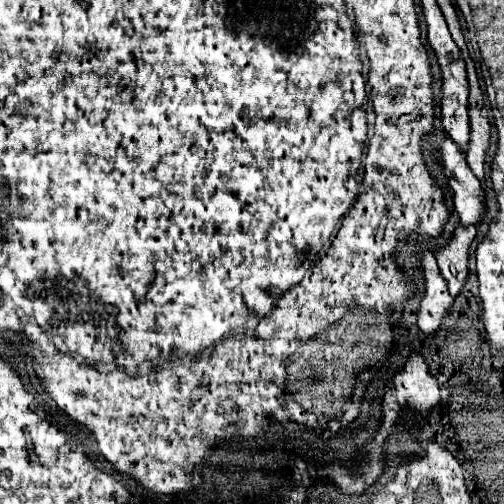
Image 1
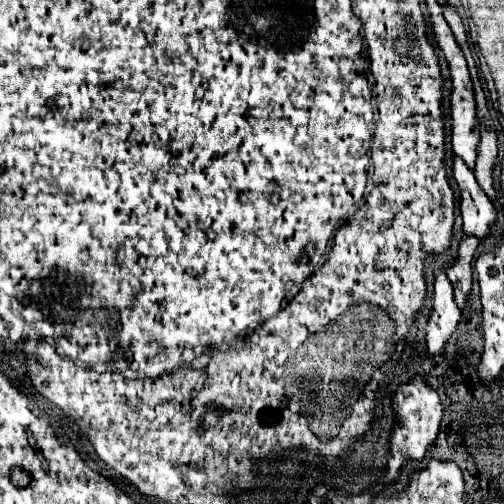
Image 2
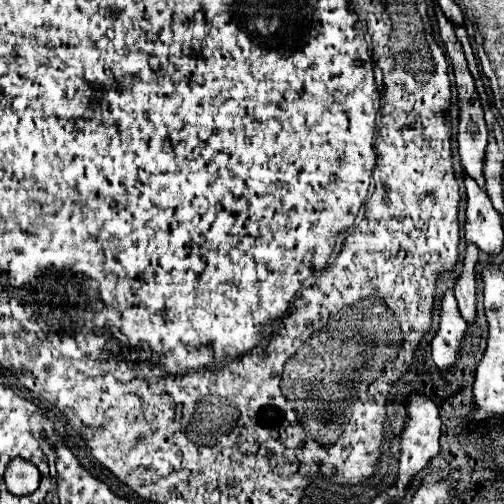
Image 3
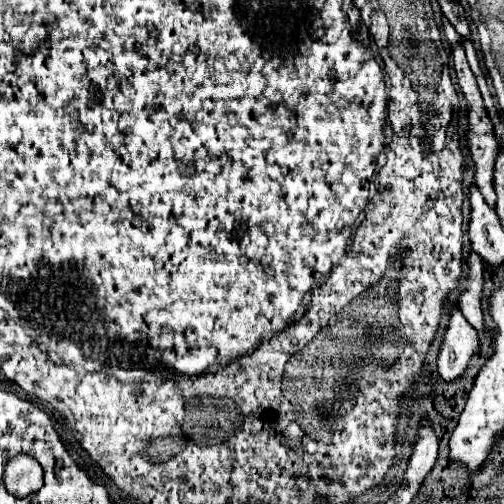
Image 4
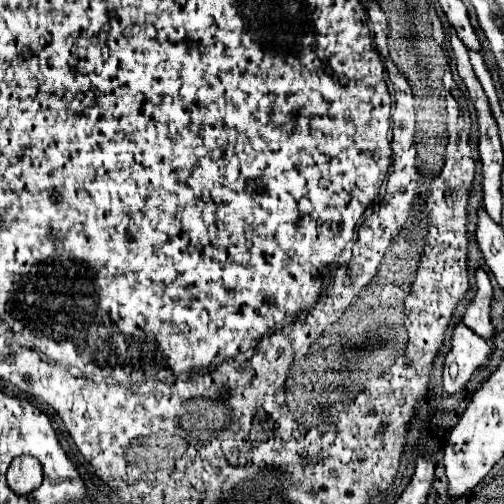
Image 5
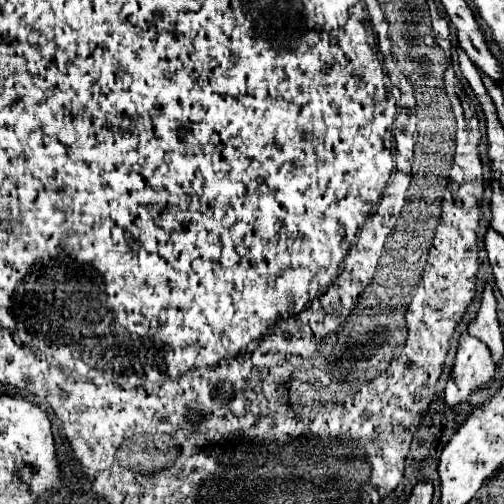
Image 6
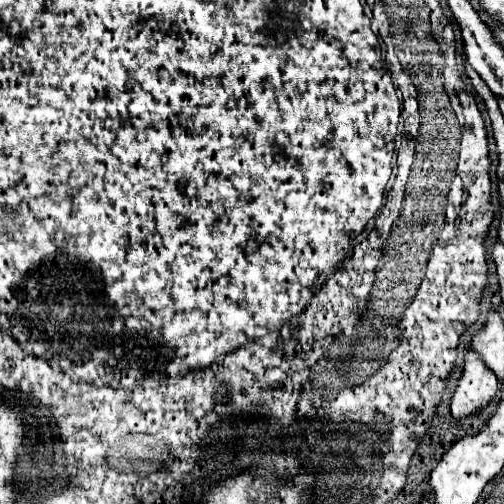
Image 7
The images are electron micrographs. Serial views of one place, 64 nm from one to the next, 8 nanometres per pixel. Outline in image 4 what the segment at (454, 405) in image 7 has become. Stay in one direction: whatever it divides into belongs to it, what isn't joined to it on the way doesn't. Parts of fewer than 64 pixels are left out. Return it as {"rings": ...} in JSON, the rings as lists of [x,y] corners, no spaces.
{"rings":[[[452,306],[450,322],[448,322],[448,328],[444,332],[442,344],[438,348],[438,372],[440,372],[440,376],[444,380],[456,380],[458,376],[462,376],[476,350],[478,350],[478,332],[464,320],[464,316],[458,312],[458,308]]]}

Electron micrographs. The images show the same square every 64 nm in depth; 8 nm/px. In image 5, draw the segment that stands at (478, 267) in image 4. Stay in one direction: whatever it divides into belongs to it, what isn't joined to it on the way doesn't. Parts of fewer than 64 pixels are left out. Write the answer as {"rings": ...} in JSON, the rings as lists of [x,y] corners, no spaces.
{"rings":[[[476,268],[474,272],[476,280],[476,294],[468,302],[464,312],[464,324],[472,328],[482,338],[490,340],[494,334],[494,326],[490,324],[490,298],[492,298],[492,286],[488,280],[488,274],[482,268]]]}

